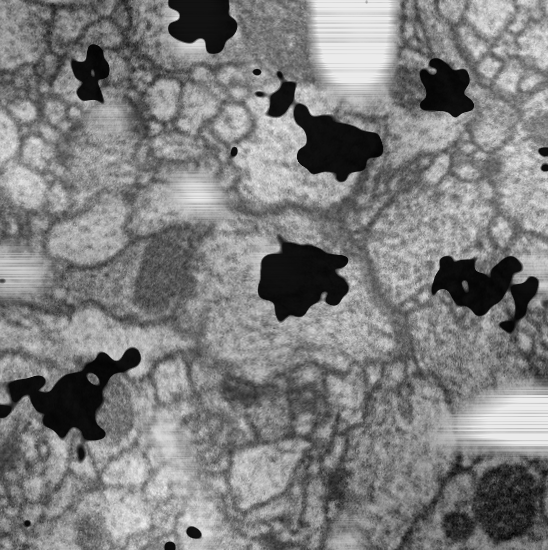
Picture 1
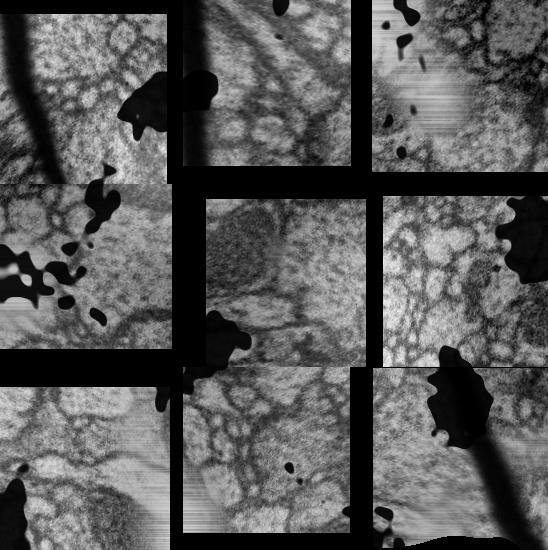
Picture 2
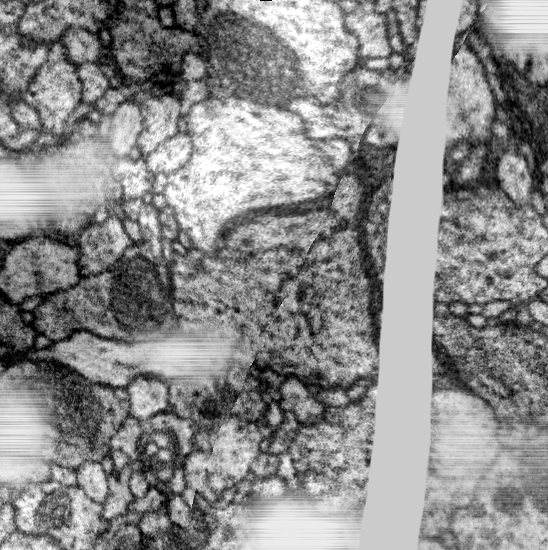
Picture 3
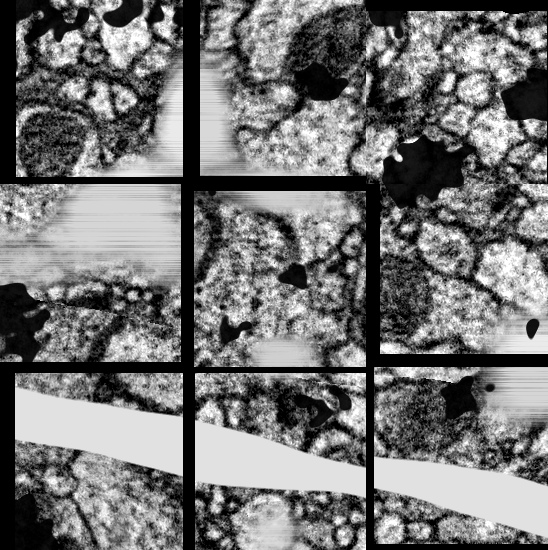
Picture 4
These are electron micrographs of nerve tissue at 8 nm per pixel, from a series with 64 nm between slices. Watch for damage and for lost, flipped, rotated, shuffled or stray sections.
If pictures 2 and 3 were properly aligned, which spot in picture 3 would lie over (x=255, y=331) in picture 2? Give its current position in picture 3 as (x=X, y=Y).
(x=165, y=379)

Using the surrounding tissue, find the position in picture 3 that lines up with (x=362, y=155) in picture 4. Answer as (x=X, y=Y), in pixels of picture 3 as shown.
(x=177, y=151)

